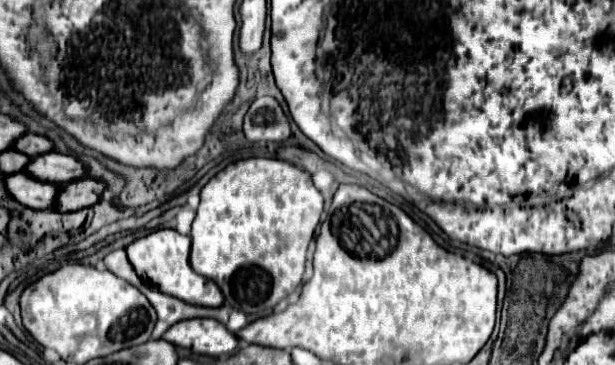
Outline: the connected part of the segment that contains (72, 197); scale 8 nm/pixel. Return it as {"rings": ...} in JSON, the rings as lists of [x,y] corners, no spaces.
{"rings":[[[89,177],[75,179],[59,189],[53,209],[61,211],[61,213],[71,213],[71,211],[91,207],[101,199],[103,189],[105,189],[105,185],[95,179],[89,179]]]}

